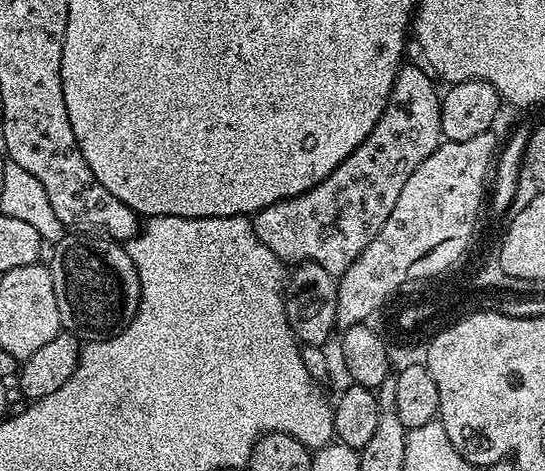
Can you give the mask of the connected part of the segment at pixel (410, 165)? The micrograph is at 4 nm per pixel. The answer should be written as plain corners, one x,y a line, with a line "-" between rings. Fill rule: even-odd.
406,64
398,71
393,84
393,94
385,104
379,123
375,123
371,135
367,135
367,139
363,139
363,143
359,143
359,147
355,147
355,151
351,151
351,155
347,155
347,159
343,159
343,163
339,163
339,167
335,167
335,171
331,171
327,179
323,179
303,195
283,199
263,211
252,214
255,235
281,262
310,261
323,267
323,271
328,273
334,275
345,273
355,263
355,259
359,259
367,243
375,239
379,227
387,223
387,215
391,215
395,203
399,200
403,183
411,179
411,171
415,171
415,167
419,167
419,163
423,163
423,159
427,159
431,151
440,147
443,140
441,136
442,94
439,89
437,93
436,87
433,86
434,78
420,64
417,65

